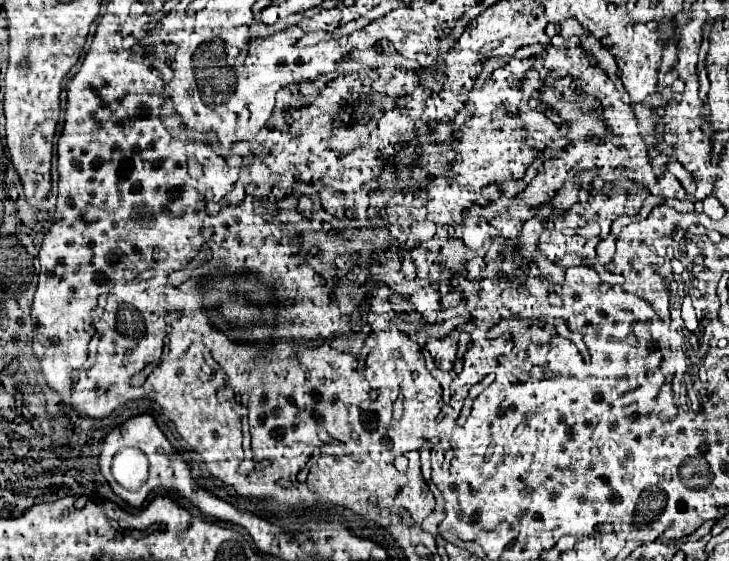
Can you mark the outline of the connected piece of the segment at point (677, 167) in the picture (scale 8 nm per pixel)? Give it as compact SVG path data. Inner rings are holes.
M668 162L665 167L680 181L688 194L695 193L696 181L680 162Z

